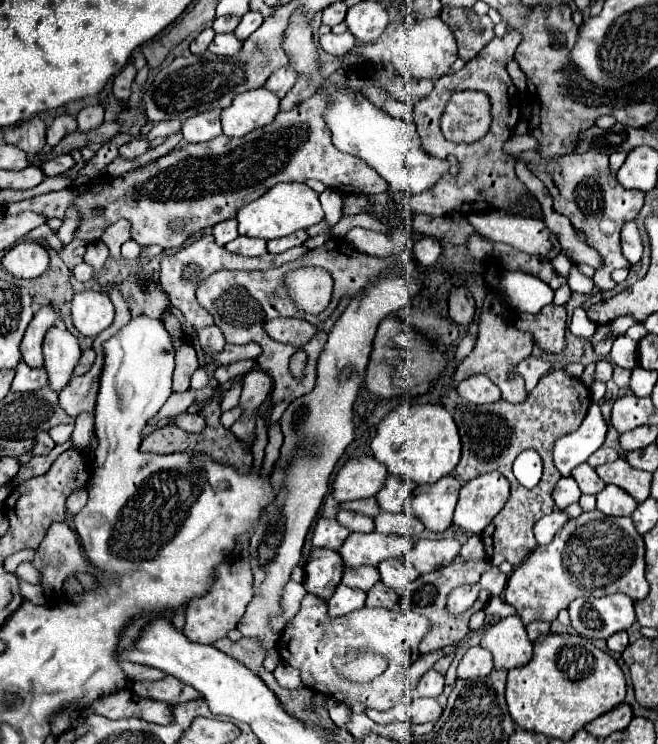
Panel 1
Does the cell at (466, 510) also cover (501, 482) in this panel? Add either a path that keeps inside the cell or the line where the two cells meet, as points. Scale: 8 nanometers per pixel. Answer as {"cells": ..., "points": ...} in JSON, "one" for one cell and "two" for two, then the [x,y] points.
{"cells":"one","points":[[471,513]]}

